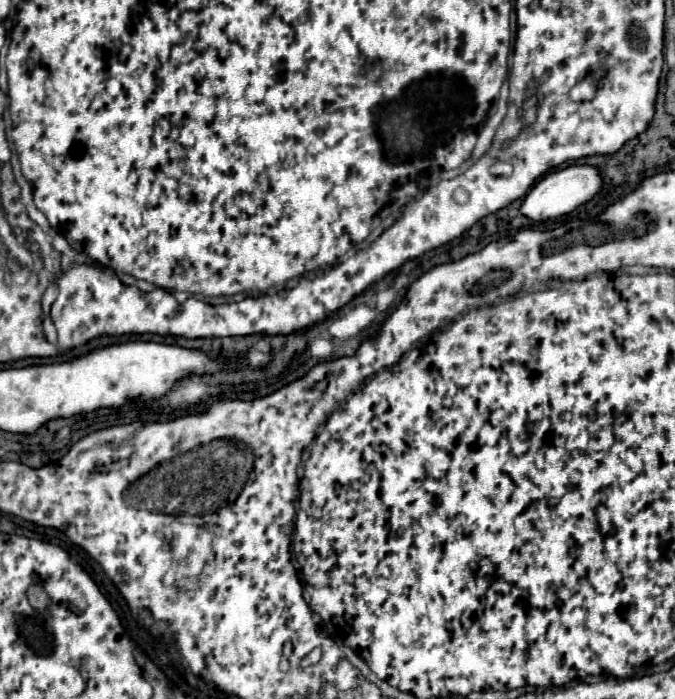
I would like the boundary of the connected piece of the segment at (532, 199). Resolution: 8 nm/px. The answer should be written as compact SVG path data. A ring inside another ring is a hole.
M570 165L564 169L558 169L558 173L548 173L544 175L532 189L530 193L524 197L522 205L520 205L520 213L524 217L528 217L530 221L548 221L548 219L556 219L562 215L568 215L570 211L578 209L580 205L588 203L602 187L602 175L598 171L598 167L592 165Z

